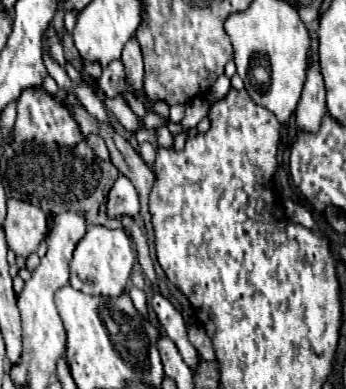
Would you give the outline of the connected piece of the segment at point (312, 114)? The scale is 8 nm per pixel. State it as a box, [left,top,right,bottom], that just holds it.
[296,58,326,132]

